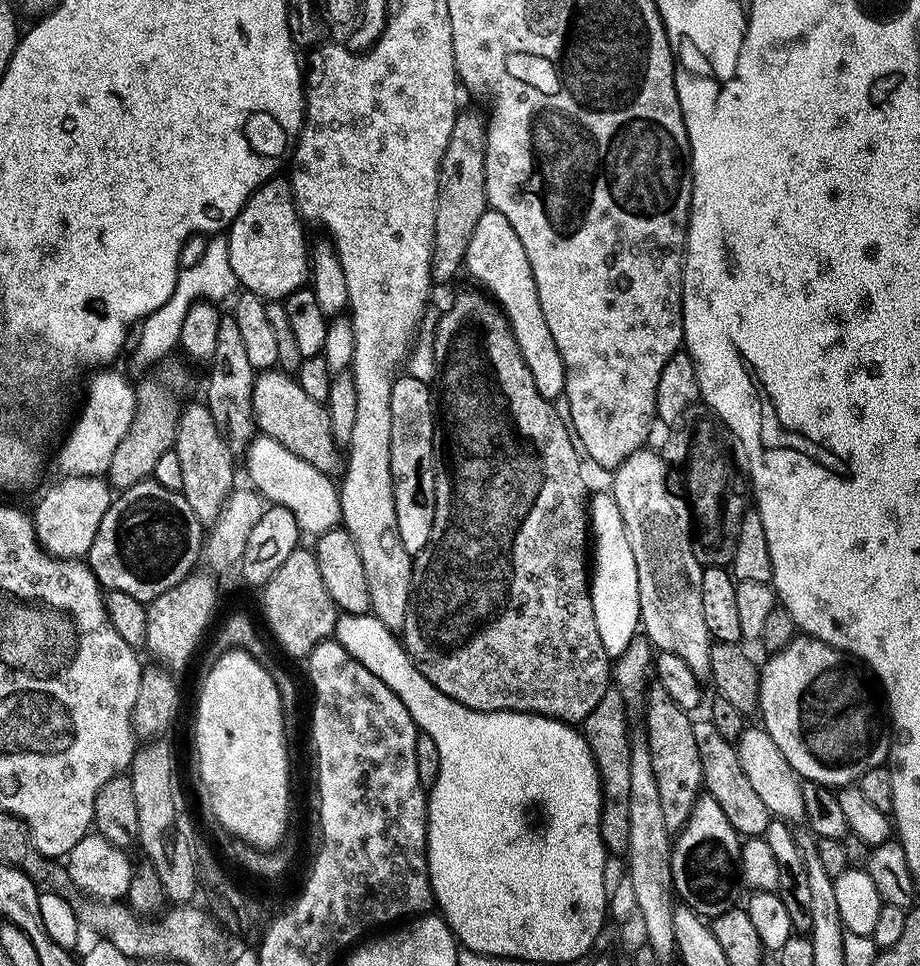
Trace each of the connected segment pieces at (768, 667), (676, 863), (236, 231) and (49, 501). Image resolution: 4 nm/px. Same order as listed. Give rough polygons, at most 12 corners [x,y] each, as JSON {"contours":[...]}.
{"contours":[[[800,634],[760,669],[762,727],[801,781],[889,759],[857,657]],[[702,794],[672,842],[672,887],[712,918],[733,903],[742,837]],[[291,183],[257,188],[226,232],[239,287],[279,301],[310,280]],[[65,476],[33,524],[45,551],[81,559],[114,496],[97,476]]]}

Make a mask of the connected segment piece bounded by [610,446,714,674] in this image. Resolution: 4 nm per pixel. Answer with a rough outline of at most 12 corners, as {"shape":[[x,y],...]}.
{"shape":[[645,446],[614,469],[653,649],[710,673],[694,521]]}

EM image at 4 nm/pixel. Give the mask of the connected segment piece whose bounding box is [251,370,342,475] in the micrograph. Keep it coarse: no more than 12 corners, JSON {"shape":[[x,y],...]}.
{"shape":[[261,371],[257,429],[326,475],[341,469],[327,407],[295,377]]}

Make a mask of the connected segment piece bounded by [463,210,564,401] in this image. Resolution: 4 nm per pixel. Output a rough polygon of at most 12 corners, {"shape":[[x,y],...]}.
{"shape":[[506,214],[474,226],[463,267],[508,319],[538,394],[563,397],[562,354]]}

